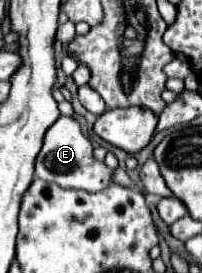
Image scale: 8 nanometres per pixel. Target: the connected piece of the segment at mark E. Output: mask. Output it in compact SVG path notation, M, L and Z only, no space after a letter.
M59 117L51 129L45 133L43 147L37 155L35 175L43 181L53 181L61 187L85 189L85 191L103 191L113 185L115 169L109 169L103 161L97 161L93 156L94 147L91 141L81 133L79 121L73 117Z

